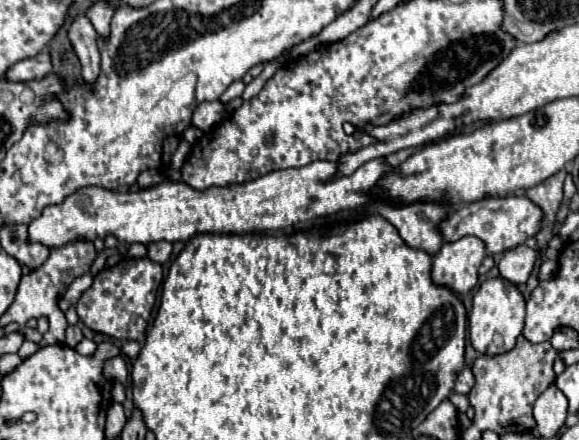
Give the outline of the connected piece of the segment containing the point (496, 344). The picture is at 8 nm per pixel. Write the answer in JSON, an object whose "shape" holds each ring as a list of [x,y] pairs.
{"shape":[[[487,278],[473,296],[473,308],[469,314],[469,336],[471,344],[481,354],[509,352],[515,346],[517,336],[523,330],[525,320],[525,298],[513,282],[505,278]]]}

